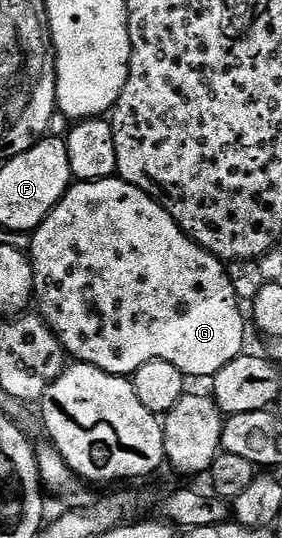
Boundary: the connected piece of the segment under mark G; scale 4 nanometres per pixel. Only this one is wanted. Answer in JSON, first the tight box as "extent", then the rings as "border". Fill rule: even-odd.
{"extent":[29,176,245,380],"border":[[[118,176],[114,178],[106,178],[105,180],[97,180],[96,182],[75,182],[68,186],[67,191],[61,196],[61,200],[55,207],[49,212],[49,216],[45,216],[45,220],[33,231],[29,238],[29,257],[31,259],[31,267],[33,268],[33,284],[35,285],[35,292],[33,295],[34,305],[37,307],[37,313],[39,317],[43,318],[47,322],[54,334],[59,338],[59,343],[63,345],[64,351],[75,362],[84,362],[90,366],[96,366],[101,368],[105,372],[110,374],[117,374],[120,376],[133,376],[137,372],[137,368],[141,368],[141,364],[149,364],[153,360],[165,360],[169,364],[173,364],[179,371],[184,374],[188,379],[191,378],[204,378],[204,380],[210,380],[214,378],[221,368],[225,368],[225,364],[229,364],[229,360],[236,358],[238,354],[244,353],[245,346],[243,346],[243,314],[245,318],[245,310],[239,307],[239,298],[235,295],[235,286],[231,283],[231,278],[227,275],[228,267],[225,265],[223,259],[215,257],[209,251],[199,246],[192,238],[187,235],[185,231],[181,229],[178,224],[173,220],[173,216],[169,216],[169,212],[161,204],[157,204],[157,200],[153,200],[145,192],[141,192],[141,188],[137,188],[133,184],[129,184],[123,178]]]}

